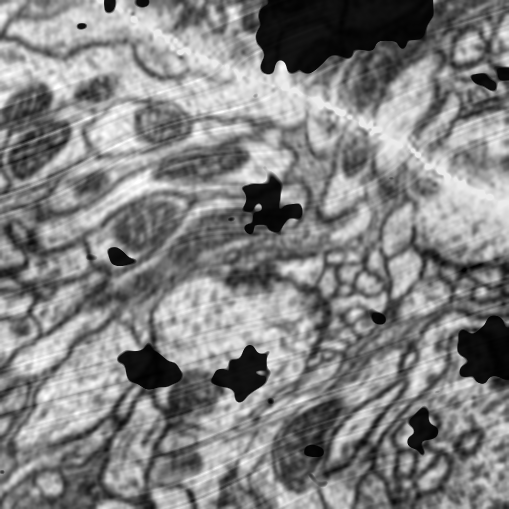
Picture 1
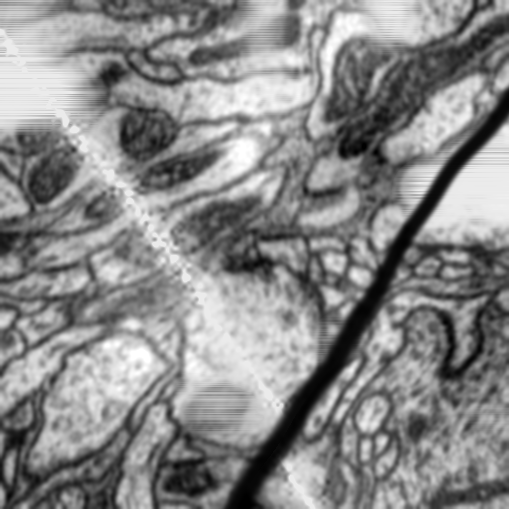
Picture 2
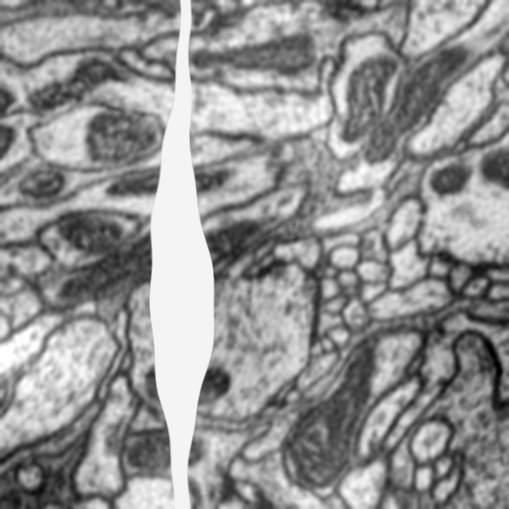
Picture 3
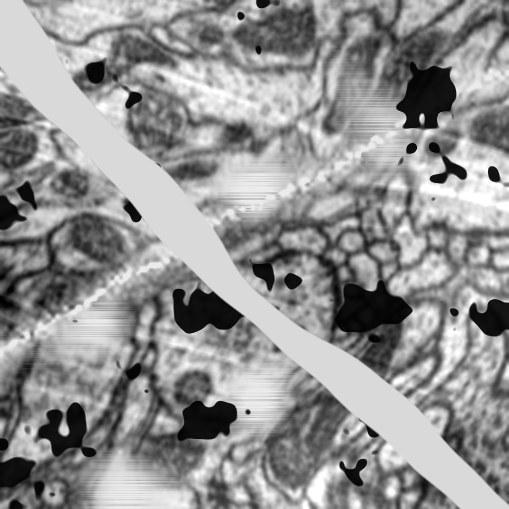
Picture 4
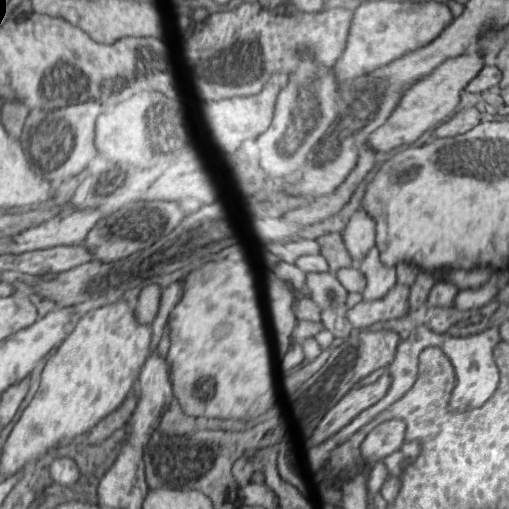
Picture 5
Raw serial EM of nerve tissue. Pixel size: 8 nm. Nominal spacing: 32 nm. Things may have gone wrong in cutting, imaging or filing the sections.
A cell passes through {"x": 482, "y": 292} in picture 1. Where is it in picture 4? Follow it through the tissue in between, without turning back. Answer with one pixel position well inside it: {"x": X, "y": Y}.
{"x": 501, "y": 259}

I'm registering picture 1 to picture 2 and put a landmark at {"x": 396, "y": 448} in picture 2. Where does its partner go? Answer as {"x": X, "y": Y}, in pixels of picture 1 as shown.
{"x": 447, "y": 462}

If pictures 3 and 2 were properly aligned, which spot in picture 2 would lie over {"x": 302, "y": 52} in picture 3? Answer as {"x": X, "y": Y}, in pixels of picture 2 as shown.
{"x": 296, "y": 26}

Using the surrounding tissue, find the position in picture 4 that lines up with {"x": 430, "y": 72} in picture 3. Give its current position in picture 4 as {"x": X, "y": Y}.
{"x": 423, "y": 46}

